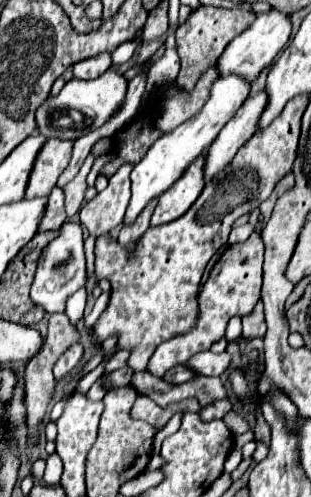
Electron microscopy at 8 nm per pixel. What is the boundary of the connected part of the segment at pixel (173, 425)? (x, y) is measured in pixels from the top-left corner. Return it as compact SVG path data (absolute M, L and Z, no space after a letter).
M183 413L175 414L171 418L171 420L169 420L166 426L156 434L154 438L155 440L154 442L155 442L155 445L157 445L157 448L160 448L160 444L164 438L167 438L168 436L170 436L171 433L177 432L177 430L180 428L180 425L181 425L182 415Z

